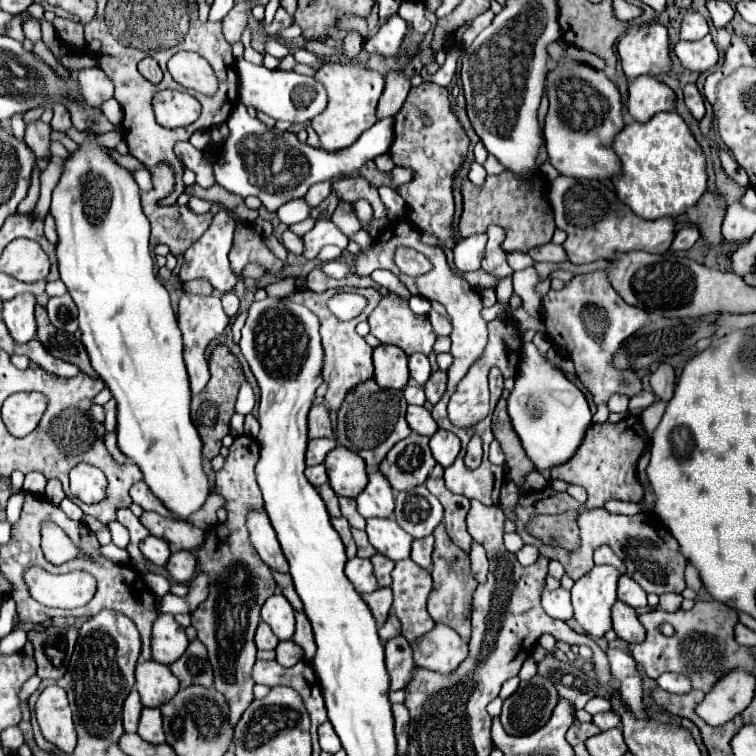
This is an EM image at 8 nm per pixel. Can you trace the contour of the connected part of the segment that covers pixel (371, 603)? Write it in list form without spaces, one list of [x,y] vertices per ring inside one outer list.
[[[384,587],[384,589],[378,589],[376,593],[362,595],[362,599],[364,599],[366,605],[370,607],[370,611],[372,611],[378,627],[382,627],[384,621],[388,619],[390,607],[392,607],[392,589],[390,589],[390,587]]]

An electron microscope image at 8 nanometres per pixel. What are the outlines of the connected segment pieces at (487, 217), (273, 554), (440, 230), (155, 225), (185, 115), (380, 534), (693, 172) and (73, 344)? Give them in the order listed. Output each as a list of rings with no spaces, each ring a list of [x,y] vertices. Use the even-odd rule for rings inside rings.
[[[506,171],[500,175],[488,175],[482,187],[472,187],[470,181],[462,183],[464,213],[460,217],[460,237],[470,237],[476,233],[486,233],[488,225],[500,225],[506,231],[506,241],[502,249],[528,253],[532,247],[552,241],[556,229],[552,207],[546,193],[546,179],[542,175],[532,175],[532,179],[518,179],[514,173]]]
[[[264,507],[250,511],[246,521],[248,521],[246,525],[248,525],[248,533],[250,533],[250,543],[256,549],[256,553],[262,557],[262,561],[274,571],[288,573],[288,561],[280,549],[276,531],[274,531]]]
[[[422,83],[416,89],[410,89],[410,95],[396,115],[394,123],[394,143],[390,147],[390,157],[400,167],[410,167],[416,171],[416,177],[410,183],[398,187],[398,193],[406,201],[408,219],[420,229],[444,243],[448,249],[456,245],[454,237],[454,195],[452,179],[460,171],[464,157],[468,155],[470,139],[464,133],[458,117],[450,109],[450,99],[446,87],[434,83]],[[424,121],[430,121],[426,125]]]
[[[152,191],[141,192],[141,205],[144,214],[150,219],[150,245],[164,243],[170,247],[172,255],[184,253],[202,233],[208,229],[212,221],[212,213],[196,215],[186,205],[178,207],[160,207],[152,197]]]
[[[160,91],[152,107],[162,127],[184,127],[194,123],[200,115],[200,103],[192,95],[180,91]]]
[[[368,519],[366,533],[380,555],[392,561],[402,561],[410,557],[412,537],[402,531],[394,519]]]
[[[676,111],[656,113],[648,123],[626,125],[612,147],[622,161],[622,175],[612,179],[616,195],[644,219],[684,215],[708,187],[704,151]]]
[[[36,305],[36,325],[38,325],[38,331],[36,331],[36,337],[38,341],[58,359],[62,361],[68,361],[68,363],[74,363],[78,365],[84,373],[88,373],[92,377],[92,373],[96,373],[92,367],[90,367],[90,359],[88,359],[88,353],[86,353],[86,347],[68,331],[62,331],[62,329],[56,329],[48,315],[46,315],[46,309],[42,305]]]

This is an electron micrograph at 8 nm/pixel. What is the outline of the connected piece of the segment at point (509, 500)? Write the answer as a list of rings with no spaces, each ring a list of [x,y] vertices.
[[[512,481],[503,484],[500,493],[500,502],[505,507],[513,508],[518,503],[518,487]]]

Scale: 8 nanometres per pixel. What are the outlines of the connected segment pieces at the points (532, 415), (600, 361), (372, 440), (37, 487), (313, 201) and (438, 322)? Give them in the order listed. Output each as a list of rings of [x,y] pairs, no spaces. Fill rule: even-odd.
[[[524,343],[516,385],[508,397],[508,413],[524,451],[534,461],[538,471],[566,463],[582,443],[584,431],[592,423],[592,413],[584,393],[568,381],[558,367],[548,363],[548,359],[538,353],[534,343]]]
[[[604,271],[576,275],[560,291],[550,289],[542,299],[542,319],[548,329],[548,337],[554,341],[558,351],[564,351],[574,361],[580,381],[592,391],[596,403],[608,401],[612,393],[632,397],[642,391],[642,383],[634,371],[614,369],[610,361],[620,343],[646,323],[648,313],[624,303],[608,283]]]
[[[374,379],[354,387],[338,411],[338,443],[358,453],[370,469],[376,469],[386,453],[412,433],[406,419],[406,399],[402,391],[380,389]]]
[[[28,473],[24,479],[24,491],[32,493],[32,495],[44,495],[44,487],[46,487],[46,477],[40,473]]]
[[[325,181],[314,183],[314,185],[308,189],[308,193],[306,193],[304,201],[306,201],[310,207],[318,207],[318,205],[328,197],[330,191],[331,182]]]
[[[434,309],[430,311],[430,323],[432,323],[432,327],[434,327],[434,333],[436,335],[444,335],[444,337],[448,337],[450,333],[452,333],[452,325],[450,325],[450,321],[446,321],[442,315],[438,315]]]

